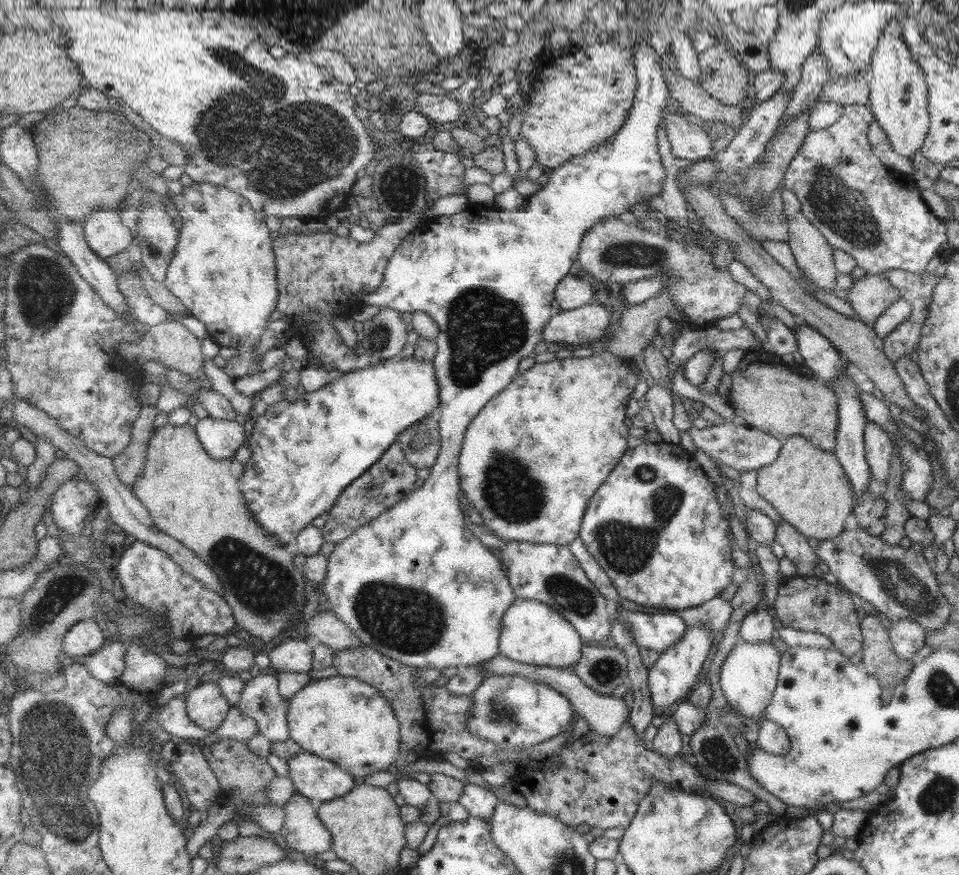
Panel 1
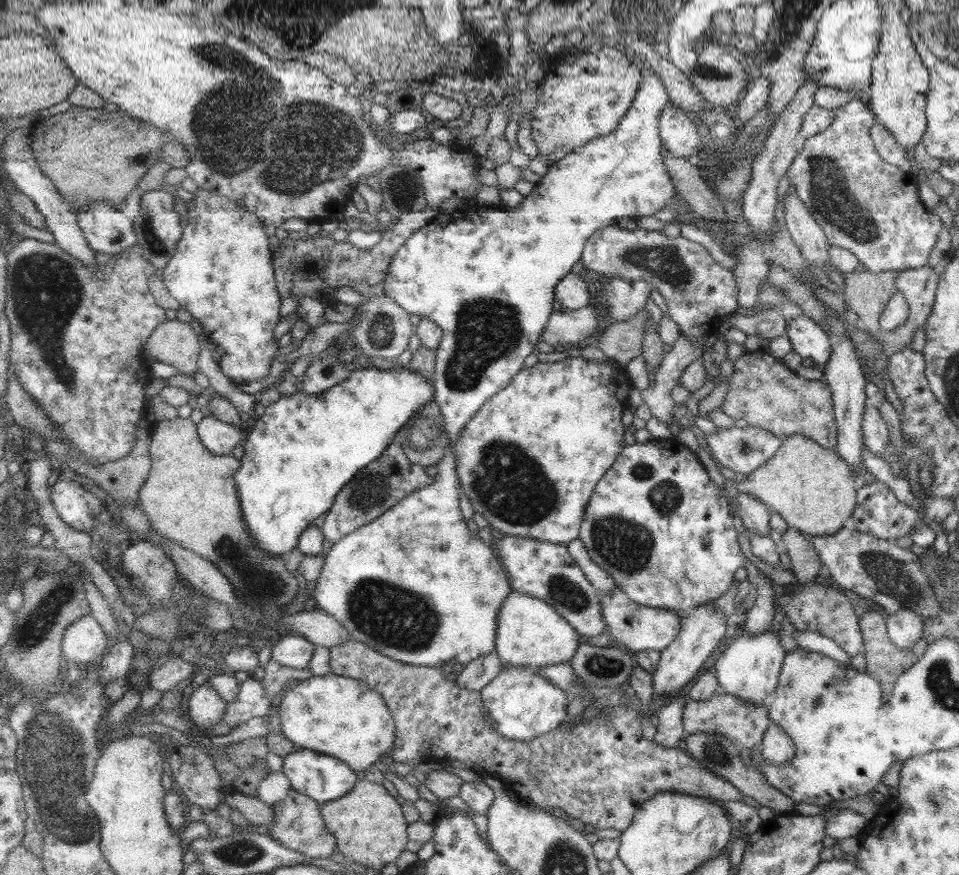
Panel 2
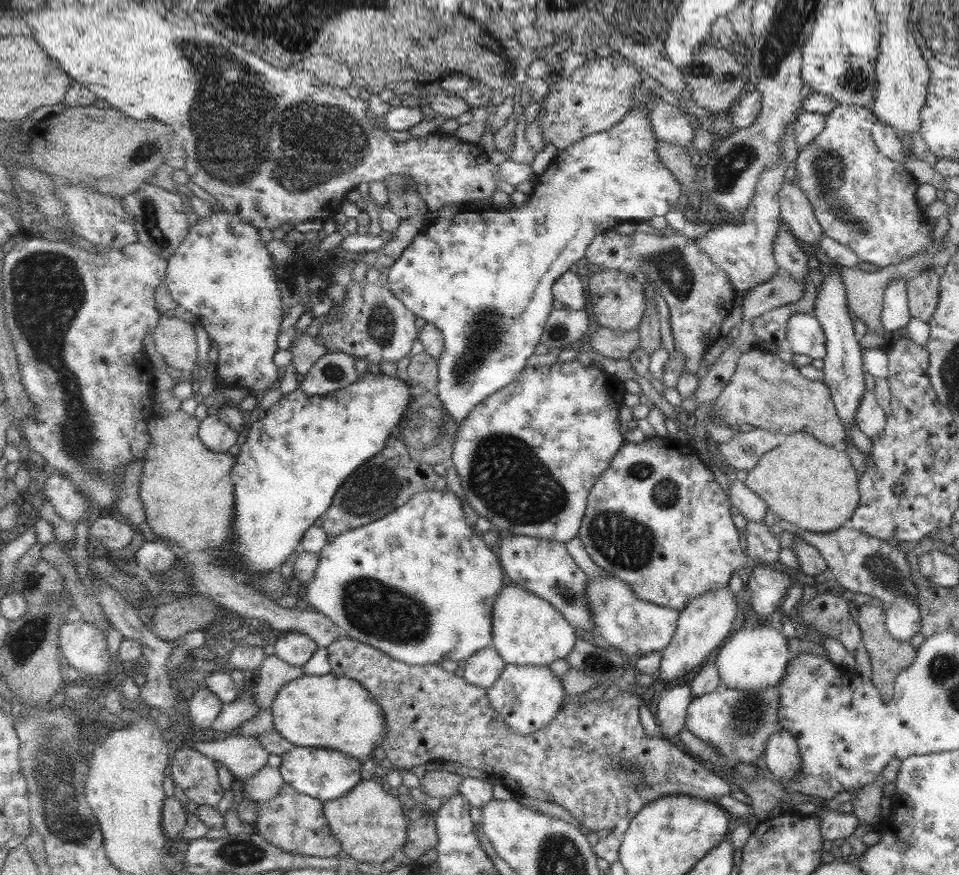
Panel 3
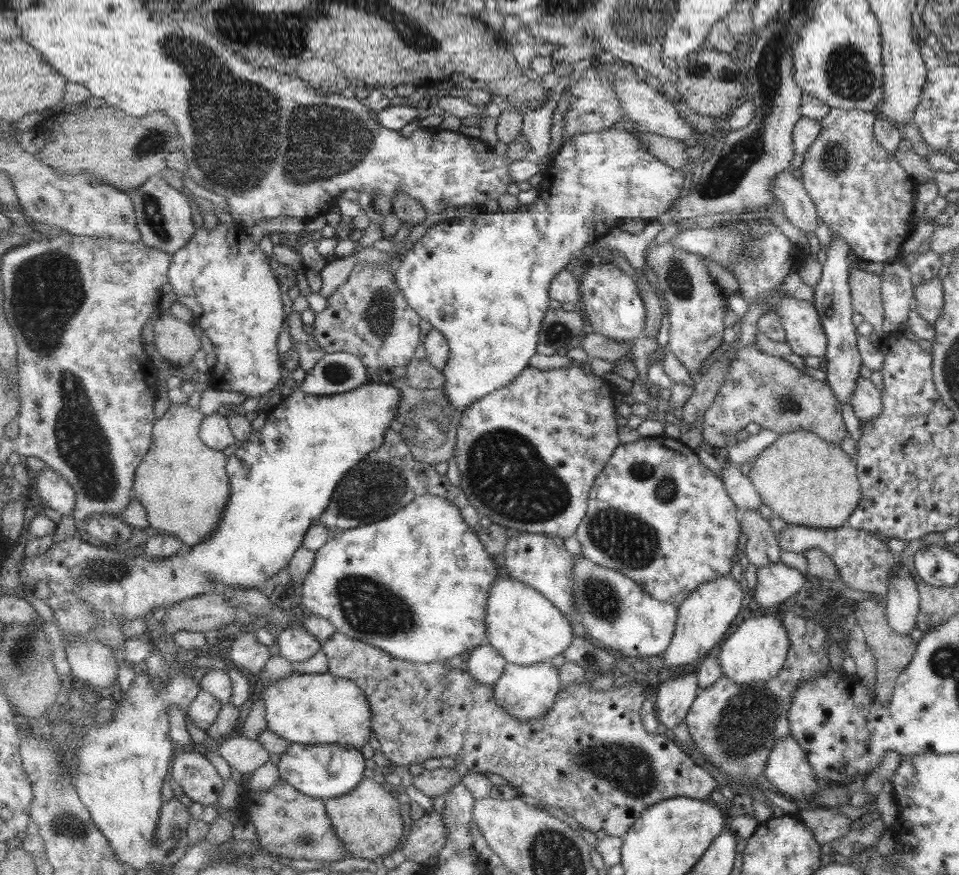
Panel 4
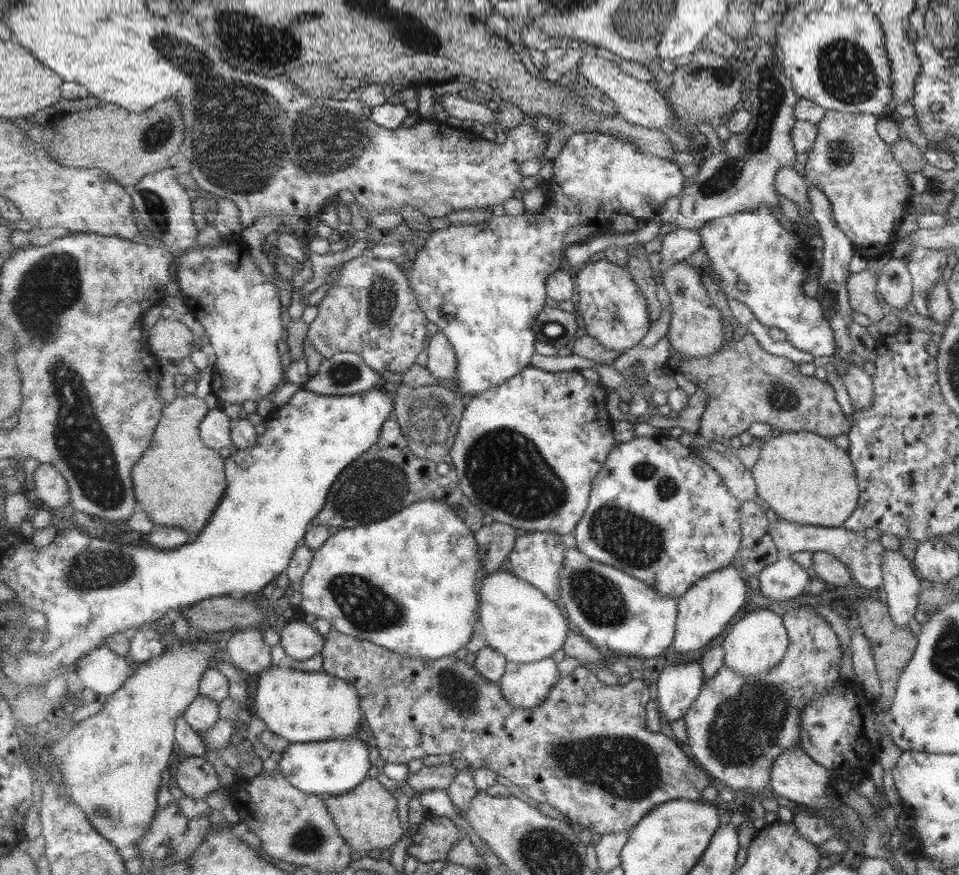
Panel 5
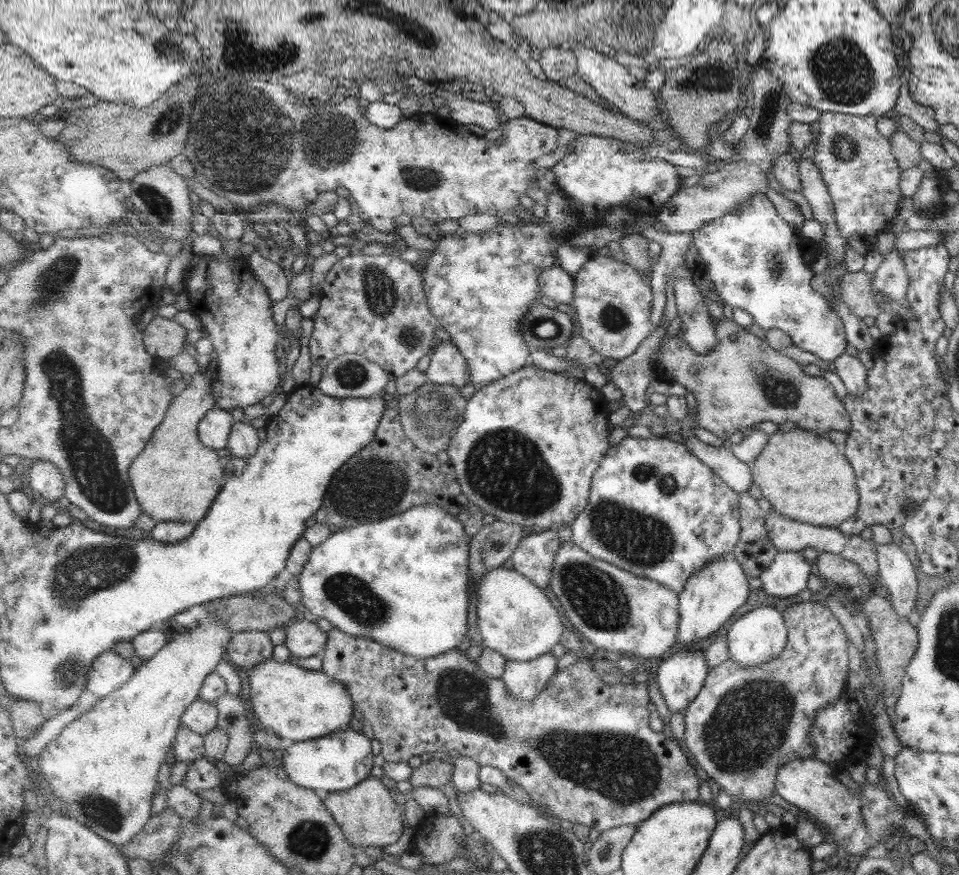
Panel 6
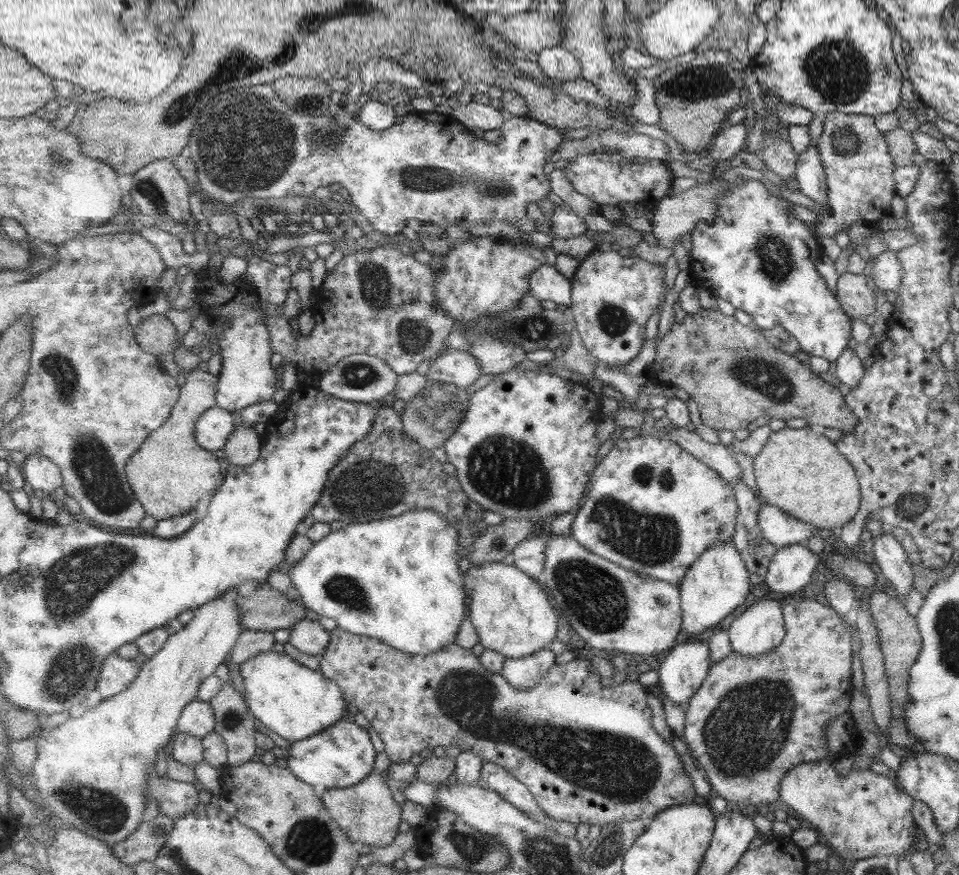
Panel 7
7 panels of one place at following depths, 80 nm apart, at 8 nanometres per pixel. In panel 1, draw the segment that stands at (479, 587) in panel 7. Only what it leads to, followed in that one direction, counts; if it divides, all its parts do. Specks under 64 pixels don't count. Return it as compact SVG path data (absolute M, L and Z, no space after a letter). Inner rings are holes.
M517 598L503 617L500 652L517 662L565 669L574 667L582 657L585 643L581 642L581 639L575 625L553 607L543 602Z

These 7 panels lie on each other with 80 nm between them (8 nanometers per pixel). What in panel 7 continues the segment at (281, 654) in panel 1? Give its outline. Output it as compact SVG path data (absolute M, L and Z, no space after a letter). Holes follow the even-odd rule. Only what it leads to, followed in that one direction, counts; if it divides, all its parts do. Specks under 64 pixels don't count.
M305 619L290 629L289 640L305 654L322 656L330 645L331 635L318 621Z

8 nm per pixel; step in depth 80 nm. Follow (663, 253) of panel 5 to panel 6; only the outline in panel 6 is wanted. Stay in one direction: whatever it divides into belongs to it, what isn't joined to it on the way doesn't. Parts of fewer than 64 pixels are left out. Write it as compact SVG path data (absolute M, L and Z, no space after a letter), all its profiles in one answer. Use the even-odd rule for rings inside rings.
M651 226L642 229L641 235L662 246L659 260L652 267L652 279L650 280L654 289L653 302L651 302L651 324L653 324L651 334L653 334L661 326L666 328L661 318L663 318L665 304L667 304L667 282L669 282L671 273L678 271L679 266L686 262L685 254L689 246L694 244L694 236L692 233L661 232Z

